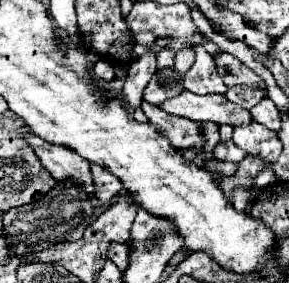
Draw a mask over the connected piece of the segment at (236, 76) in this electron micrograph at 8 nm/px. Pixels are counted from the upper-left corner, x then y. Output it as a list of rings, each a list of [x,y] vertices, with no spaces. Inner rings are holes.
[[[220,54],[216,56],[216,64],[226,86],[244,84],[248,88],[260,88],[266,94],[266,82],[258,74],[254,74],[248,66],[244,66],[238,58],[230,54]]]

